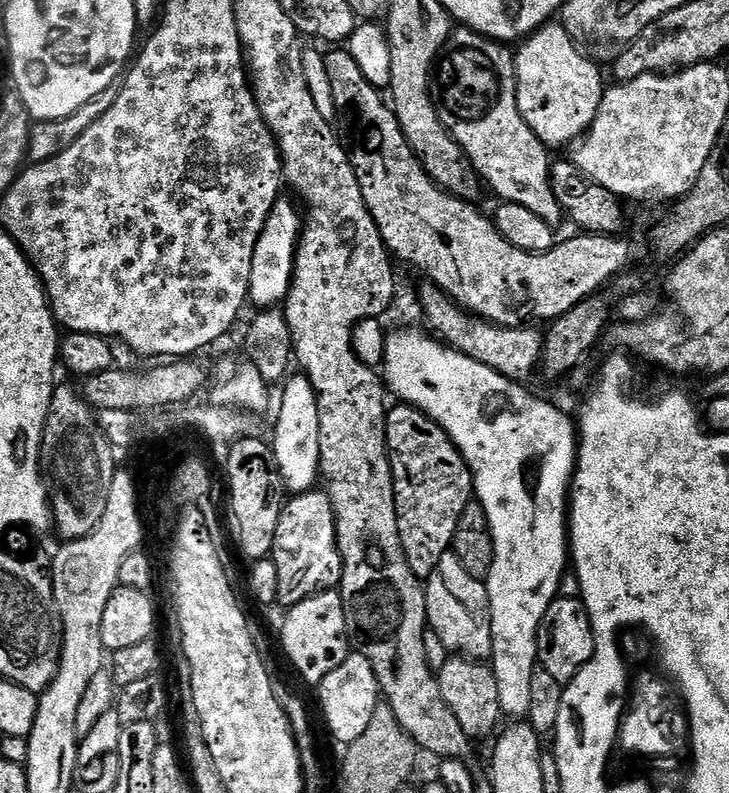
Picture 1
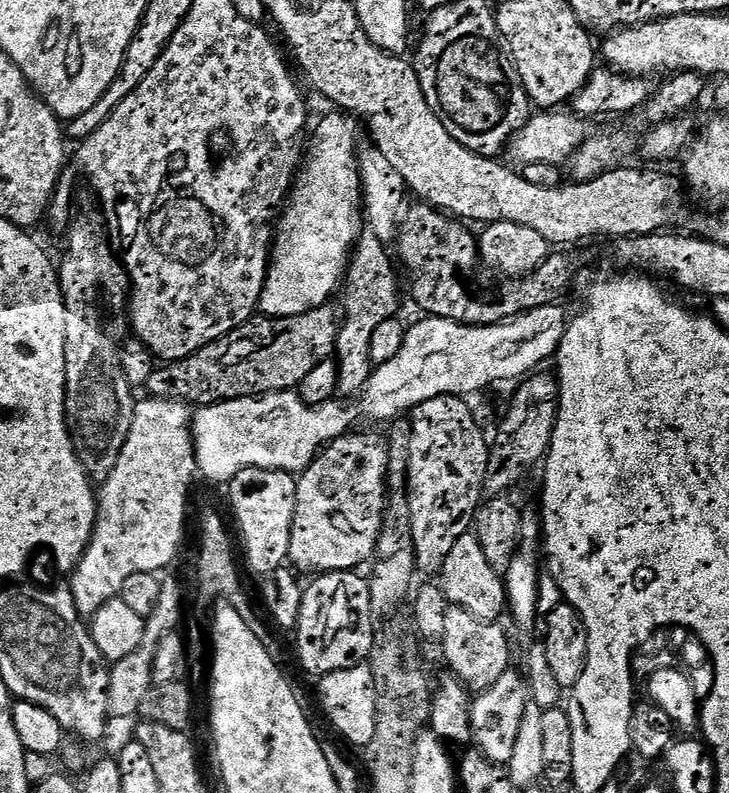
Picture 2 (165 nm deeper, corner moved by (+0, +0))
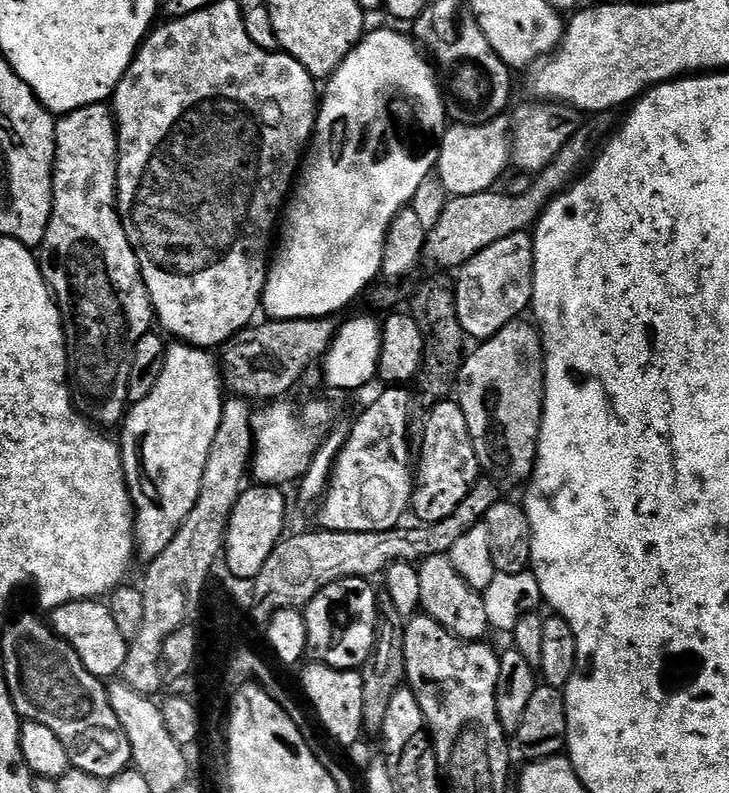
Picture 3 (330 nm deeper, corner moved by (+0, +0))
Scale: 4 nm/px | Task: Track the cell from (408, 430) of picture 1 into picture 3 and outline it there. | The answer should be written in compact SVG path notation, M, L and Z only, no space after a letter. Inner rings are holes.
M449 398L433 403L431 407L432 413L429 414L428 421L425 422L424 429L422 429L424 447L418 452L418 475L414 480L412 498L414 516L416 512L417 518L420 519L417 521L424 524L437 524L442 522L442 518L450 518L450 514L454 514L454 510L458 510L458 506L462 506L464 499L471 494L472 487L482 472L470 438L466 414L460 408L459 403L455 399Z

